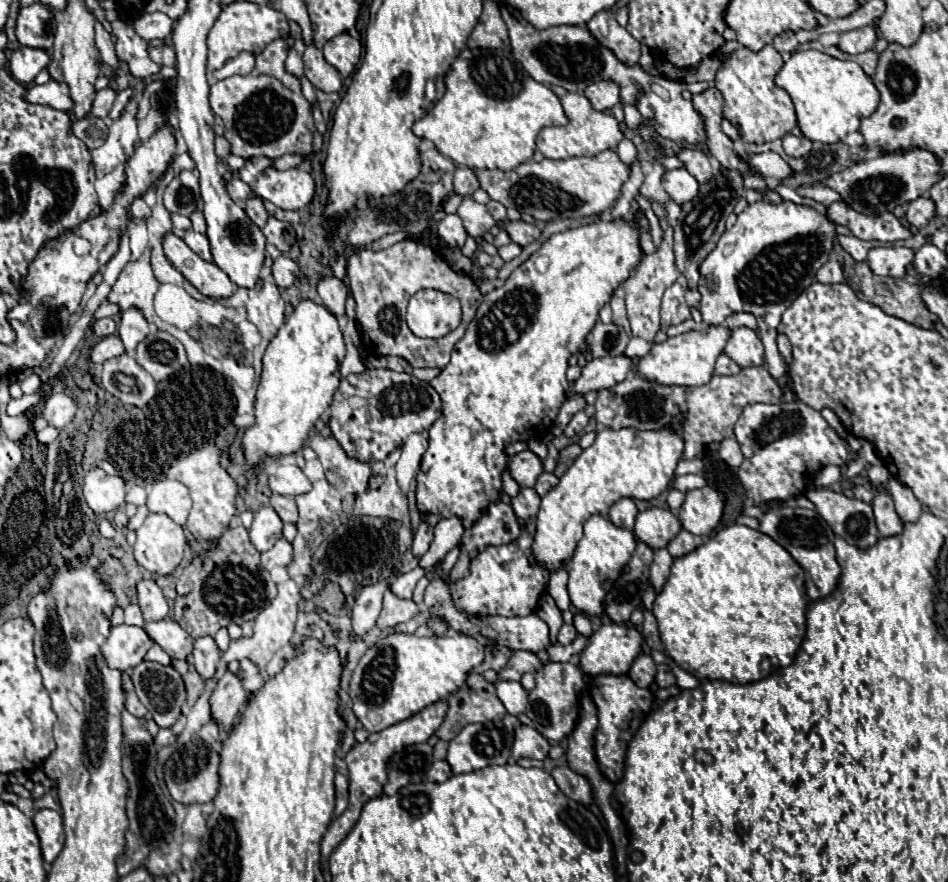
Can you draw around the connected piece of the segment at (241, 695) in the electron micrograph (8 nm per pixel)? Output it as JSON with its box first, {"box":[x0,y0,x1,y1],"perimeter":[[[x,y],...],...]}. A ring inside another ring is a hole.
{"box":[210,671,246,725],"perimeter":[[[226,671],[224,677],[216,683],[216,689],[212,691],[210,697],[212,717],[218,723],[230,725],[238,717],[244,701],[246,701],[246,691],[242,687],[242,681],[232,671]]]}

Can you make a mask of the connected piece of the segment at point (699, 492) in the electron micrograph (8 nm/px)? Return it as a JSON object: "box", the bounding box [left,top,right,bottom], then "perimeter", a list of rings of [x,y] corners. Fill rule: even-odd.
{"box":[678,487,724,535],"perimeter":[[[702,487],[686,493],[684,505],[678,509],[682,525],[694,535],[710,535],[720,523],[724,499],[712,487]]]}

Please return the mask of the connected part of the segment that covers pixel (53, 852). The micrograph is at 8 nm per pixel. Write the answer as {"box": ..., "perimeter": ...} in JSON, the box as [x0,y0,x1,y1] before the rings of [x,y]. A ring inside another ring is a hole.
{"box":[32,809,64,863],"perimeter":[[[40,809],[40,811],[34,813],[32,821],[34,821],[36,833],[40,837],[44,861],[52,863],[64,847],[62,815],[58,811],[52,811],[52,809]]]}

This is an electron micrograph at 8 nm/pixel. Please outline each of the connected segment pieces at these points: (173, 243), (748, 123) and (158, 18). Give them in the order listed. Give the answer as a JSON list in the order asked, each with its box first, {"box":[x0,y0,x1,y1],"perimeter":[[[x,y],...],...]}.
[{"box":[162,233,236,299],"perimeter":[[[166,233],[162,237],[162,249],[166,259],[206,297],[222,299],[230,297],[236,285],[228,279],[228,275],[216,265],[200,259],[178,235]]]},{"box":[716,45,796,143],"perimeter":[[[766,45],[758,53],[746,49],[746,53],[740,55],[734,51],[716,73],[716,89],[726,99],[724,117],[740,131],[744,143],[774,141],[796,127],[796,113],[790,95],[774,85],[774,77],[782,65],[784,61],[774,45]]]},{"box":[134,11,174,41],"perimeter":[[[156,11],[156,13],[142,13],[136,19],[134,29],[144,41],[152,41],[152,39],[166,39],[172,33],[172,25],[174,21],[168,15]]]}]

